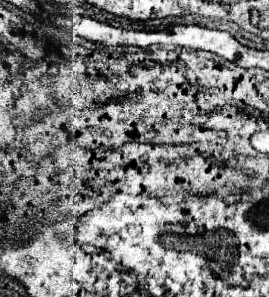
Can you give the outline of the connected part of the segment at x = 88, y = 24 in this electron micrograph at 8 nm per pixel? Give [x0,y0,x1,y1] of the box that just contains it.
[72,18,122,46]

